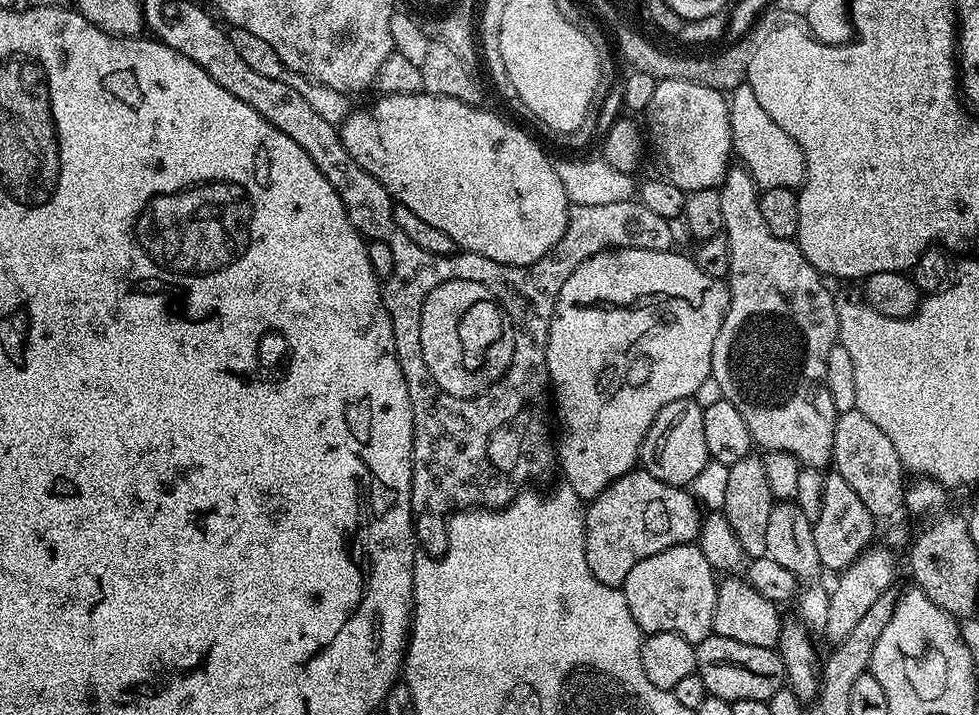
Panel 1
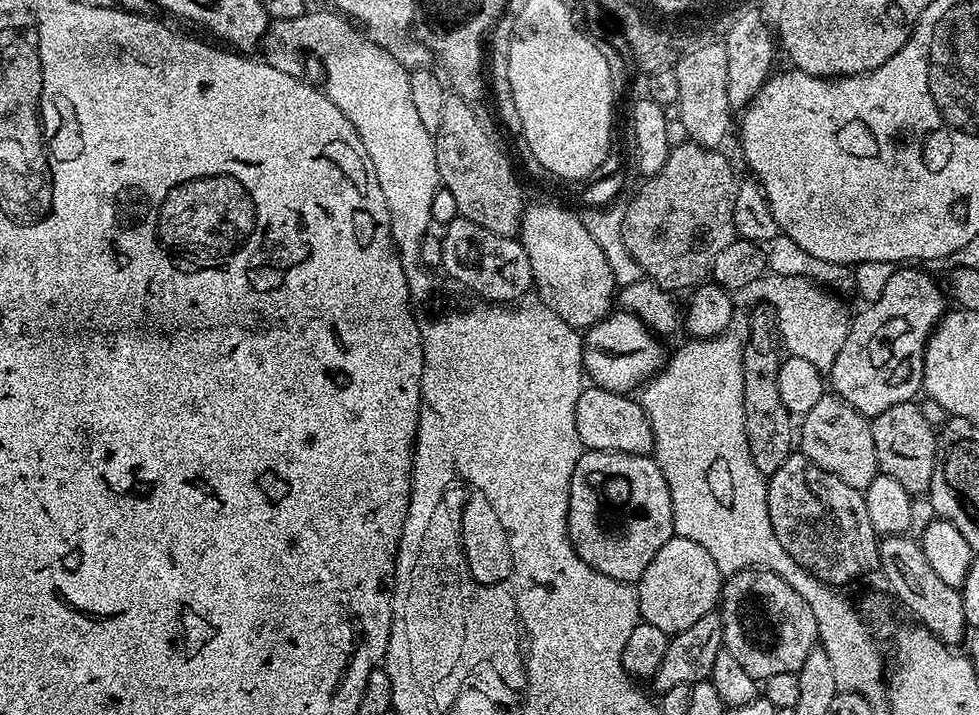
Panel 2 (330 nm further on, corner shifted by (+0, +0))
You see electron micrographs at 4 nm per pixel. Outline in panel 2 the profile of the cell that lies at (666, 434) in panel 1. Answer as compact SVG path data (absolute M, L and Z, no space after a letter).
M585 387L574 410L574 426L577 441L593 452L625 452L646 456L654 448L654 434L643 406L639 399L623 392Z

